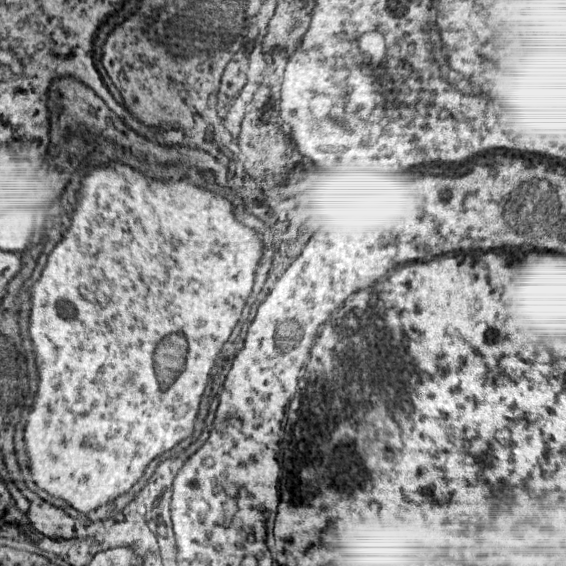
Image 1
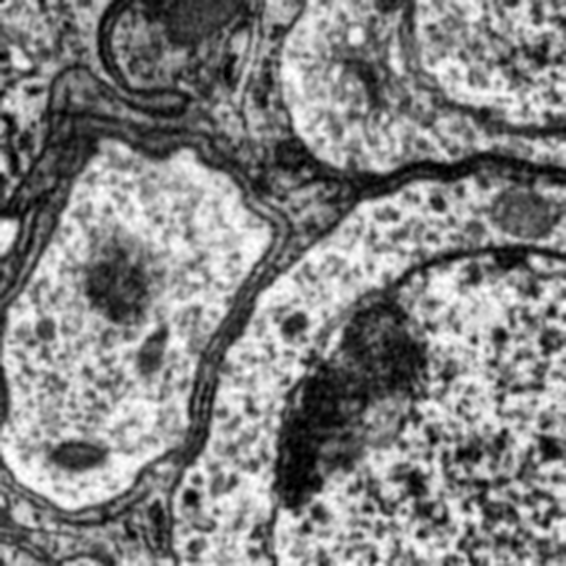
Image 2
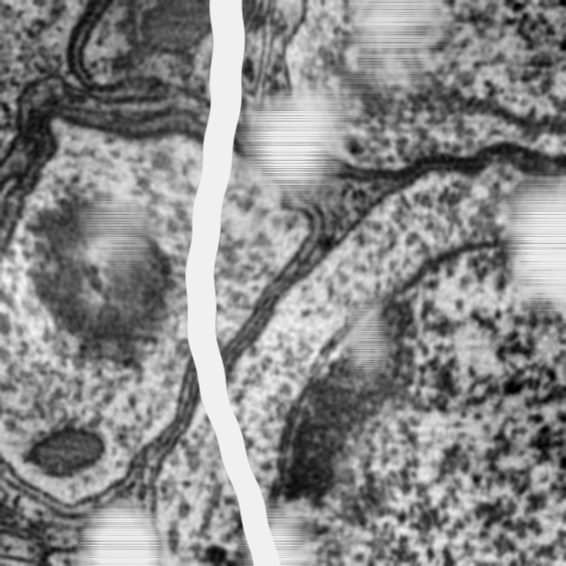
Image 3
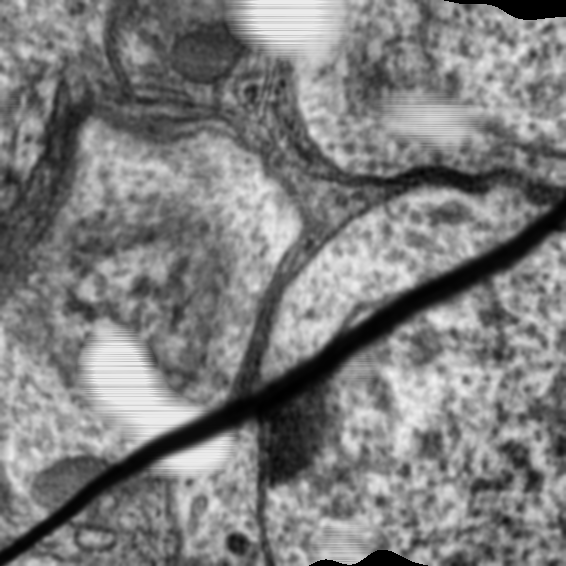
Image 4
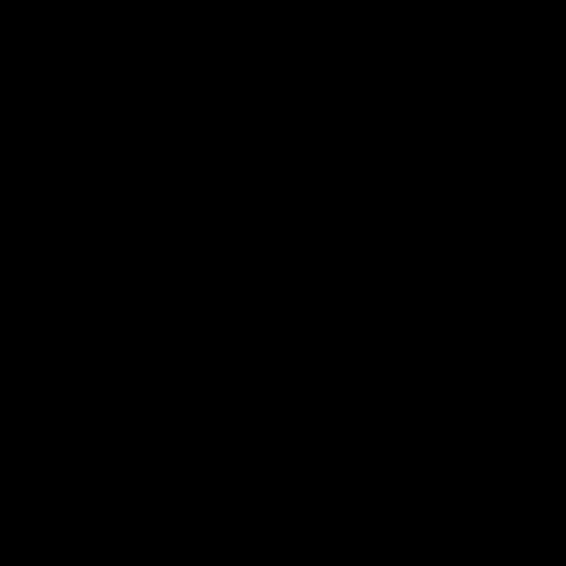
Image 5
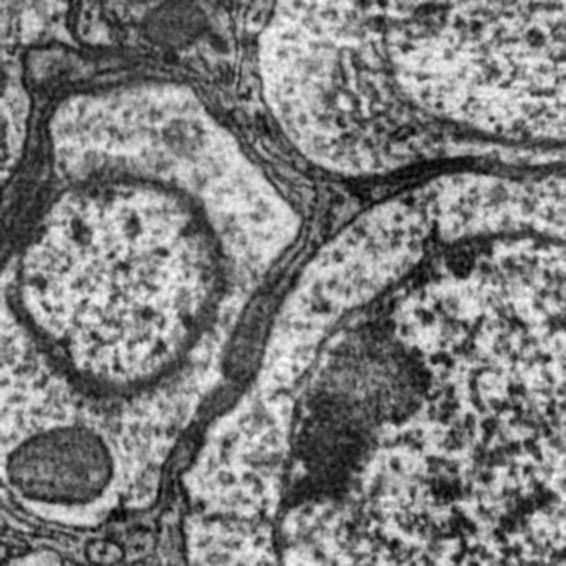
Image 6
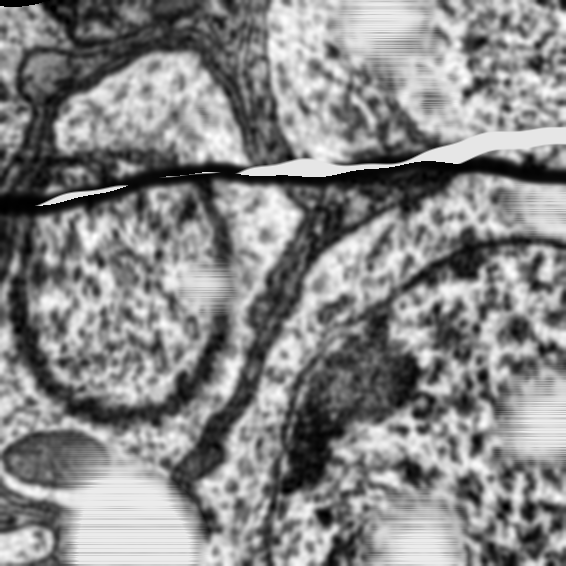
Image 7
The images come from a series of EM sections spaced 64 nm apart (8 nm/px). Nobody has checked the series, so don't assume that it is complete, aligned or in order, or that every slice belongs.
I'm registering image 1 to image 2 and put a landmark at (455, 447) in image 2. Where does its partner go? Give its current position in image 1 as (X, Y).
(467, 453)

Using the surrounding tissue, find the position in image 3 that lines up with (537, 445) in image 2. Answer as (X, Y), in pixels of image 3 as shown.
(533, 446)

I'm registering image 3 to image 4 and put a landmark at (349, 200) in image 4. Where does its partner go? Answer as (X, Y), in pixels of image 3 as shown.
(367, 193)

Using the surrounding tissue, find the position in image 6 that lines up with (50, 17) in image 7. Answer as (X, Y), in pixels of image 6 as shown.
(48, 1)

